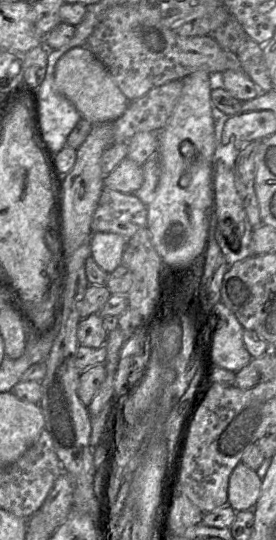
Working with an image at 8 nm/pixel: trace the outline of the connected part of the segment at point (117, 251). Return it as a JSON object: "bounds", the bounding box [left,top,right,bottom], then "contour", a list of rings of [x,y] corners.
{"bounds":[90,232,127,274],"contour":[[[95,232],[90,239],[91,255],[107,274],[122,263],[127,239],[116,233]]]}

